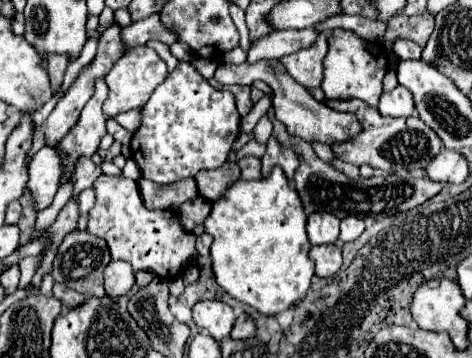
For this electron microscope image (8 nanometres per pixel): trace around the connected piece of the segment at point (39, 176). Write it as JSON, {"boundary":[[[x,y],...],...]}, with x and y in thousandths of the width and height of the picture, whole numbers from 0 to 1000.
{"boundary":[[[93,408],[85,425],[72,430],[59,469],[64,497],[55,514],[72,592],[85,592],[110,570],[123,531],[123,497],[131,486],[127,453],[131,447],[110,408]]]}

